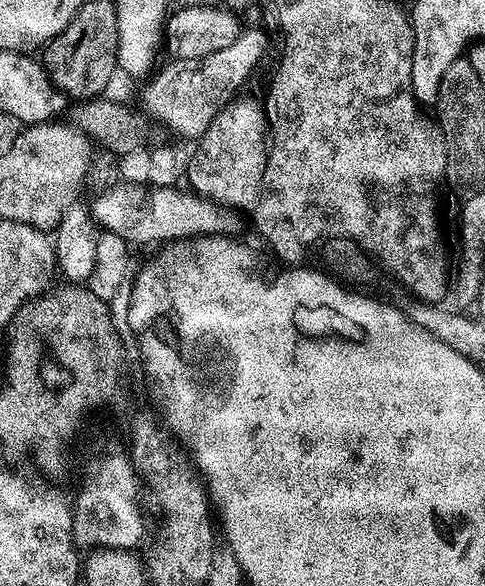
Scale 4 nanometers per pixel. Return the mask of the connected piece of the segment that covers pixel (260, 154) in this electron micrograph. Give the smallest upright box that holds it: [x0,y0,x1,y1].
[184,101,267,209]

